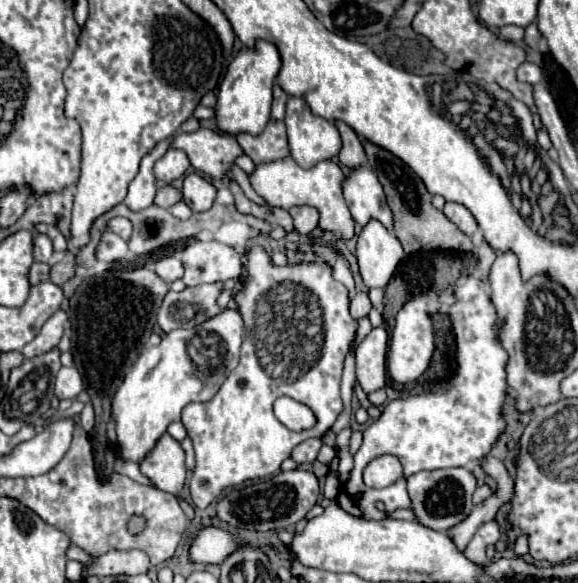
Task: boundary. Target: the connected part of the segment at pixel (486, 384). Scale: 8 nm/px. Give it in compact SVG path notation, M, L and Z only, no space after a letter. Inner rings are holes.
M468 276L456 282L454 294L458 296L458 300L448 308L448 316L456 332L458 372L448 384L434 386L434 394L388 402L382 416L364 430L364 442L354 454L352 476L338 496L338 504L354 516L368 520L384 518L384 514L380 514L374 506L376 500L382 500L388 512L410 506L406 478L400 478L398 482L380 490L368 488L362 482L362 470L372 458L380 454L398 456L404 464L402 476L412 476L420 470L466 466L470 460L478 462L482 456L486 456L494 446L498 434L504 430L500 408L506 394L504 366L508 356L494 336L494 324L498 322L498 316L490 302L488 286L482 280ZM346 500L350 500L350 504L346 504Z

